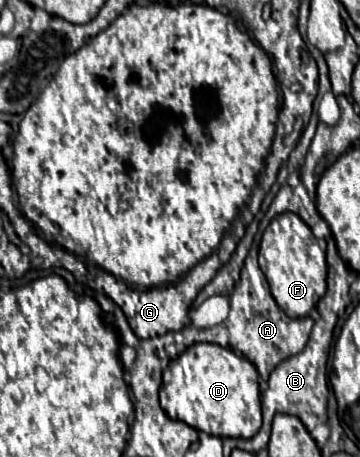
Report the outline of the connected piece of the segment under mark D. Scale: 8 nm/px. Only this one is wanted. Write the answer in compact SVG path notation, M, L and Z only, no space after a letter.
M197 342L169 362L159 390L163 410L191 428L221 438L251 438L261 428L259 374L253 362L219 344Z

